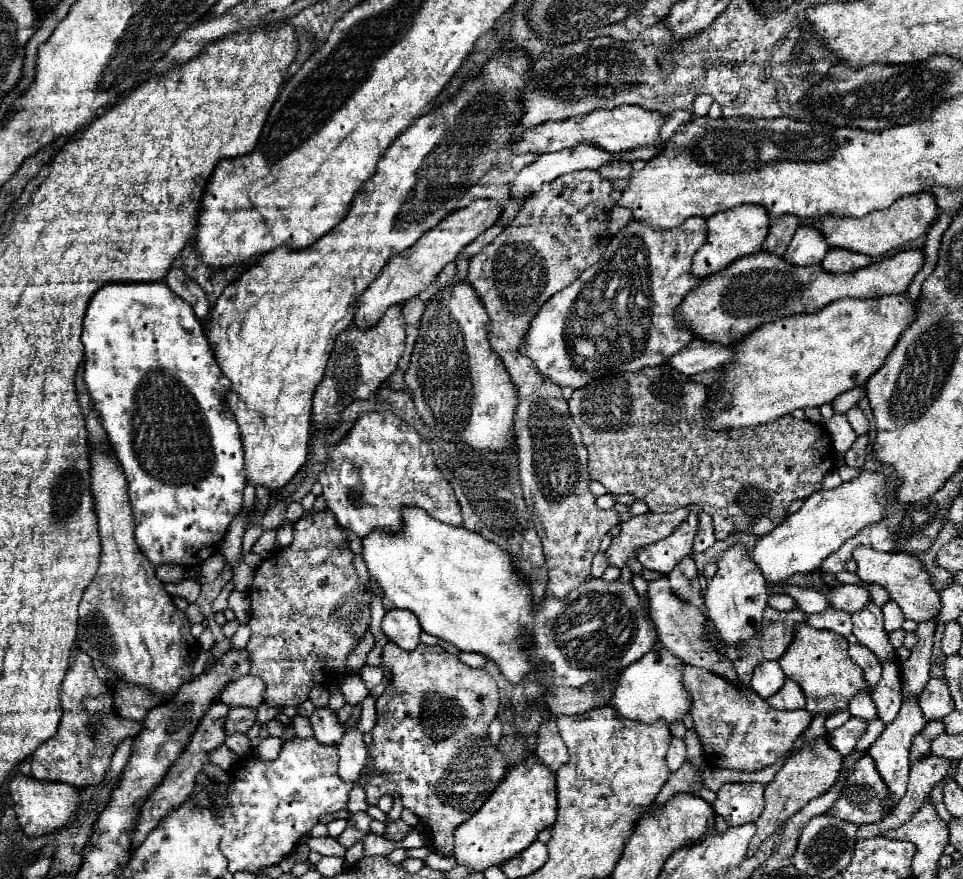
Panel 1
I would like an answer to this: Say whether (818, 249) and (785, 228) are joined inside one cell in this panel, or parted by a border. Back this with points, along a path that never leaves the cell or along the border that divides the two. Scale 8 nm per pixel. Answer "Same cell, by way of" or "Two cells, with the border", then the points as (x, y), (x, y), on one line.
Two cells, with the border (784, 256), (795, 235), (796, 229), (803, 222)

